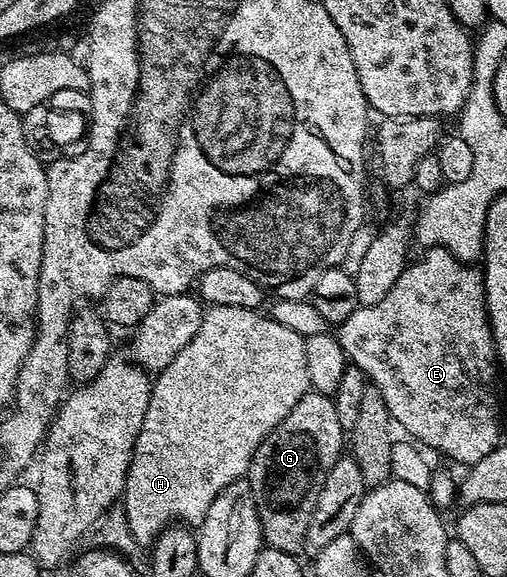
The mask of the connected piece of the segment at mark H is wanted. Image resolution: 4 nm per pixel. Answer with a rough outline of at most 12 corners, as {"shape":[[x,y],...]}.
{"shape":[[210,307],[157,372],[124,506],[201,524],[311,385],[306,341]]}

